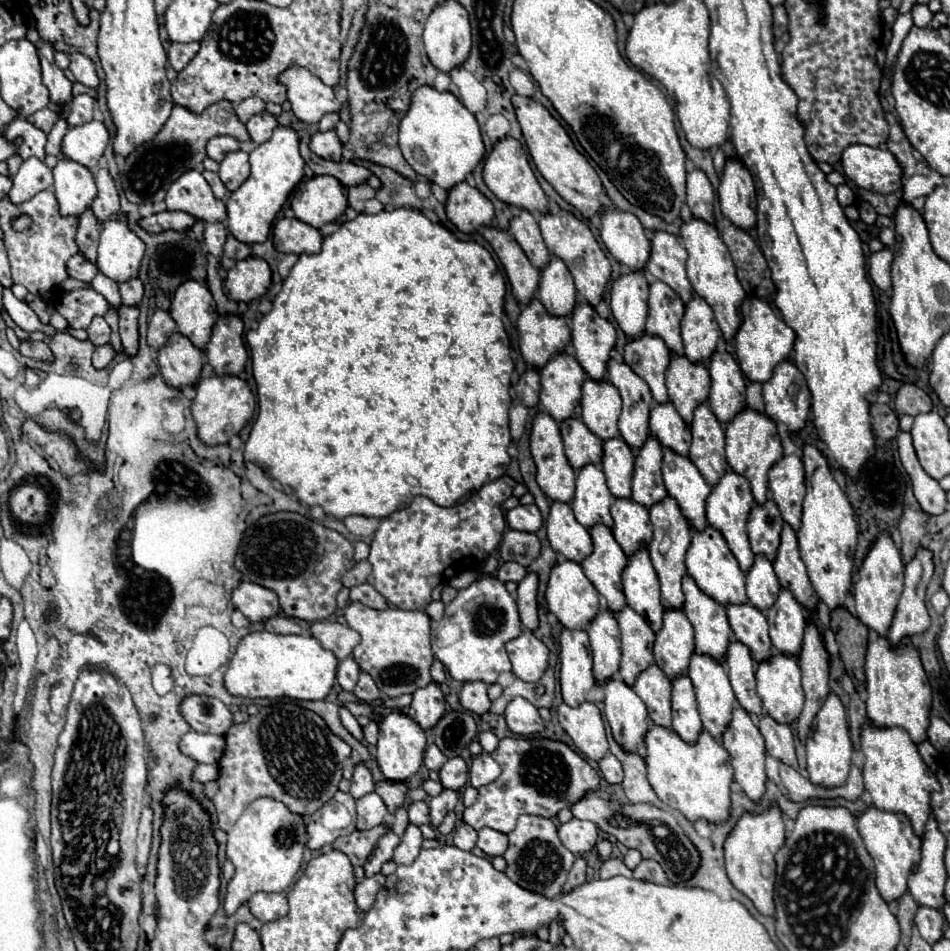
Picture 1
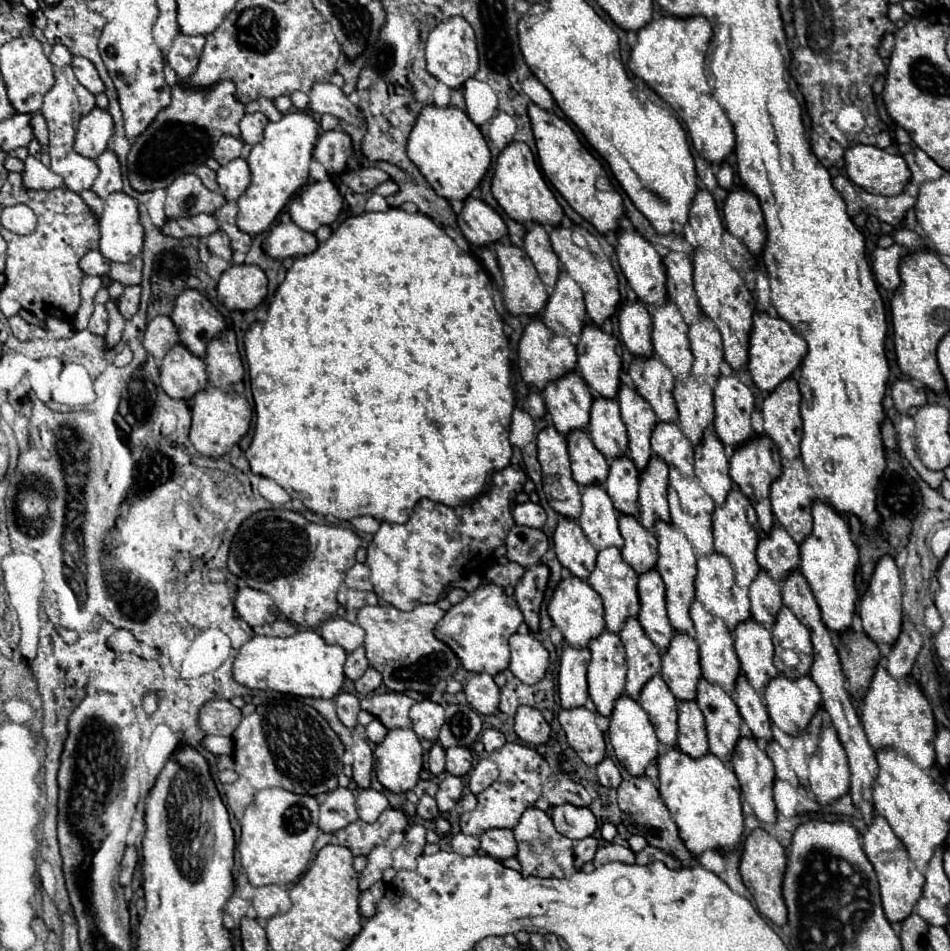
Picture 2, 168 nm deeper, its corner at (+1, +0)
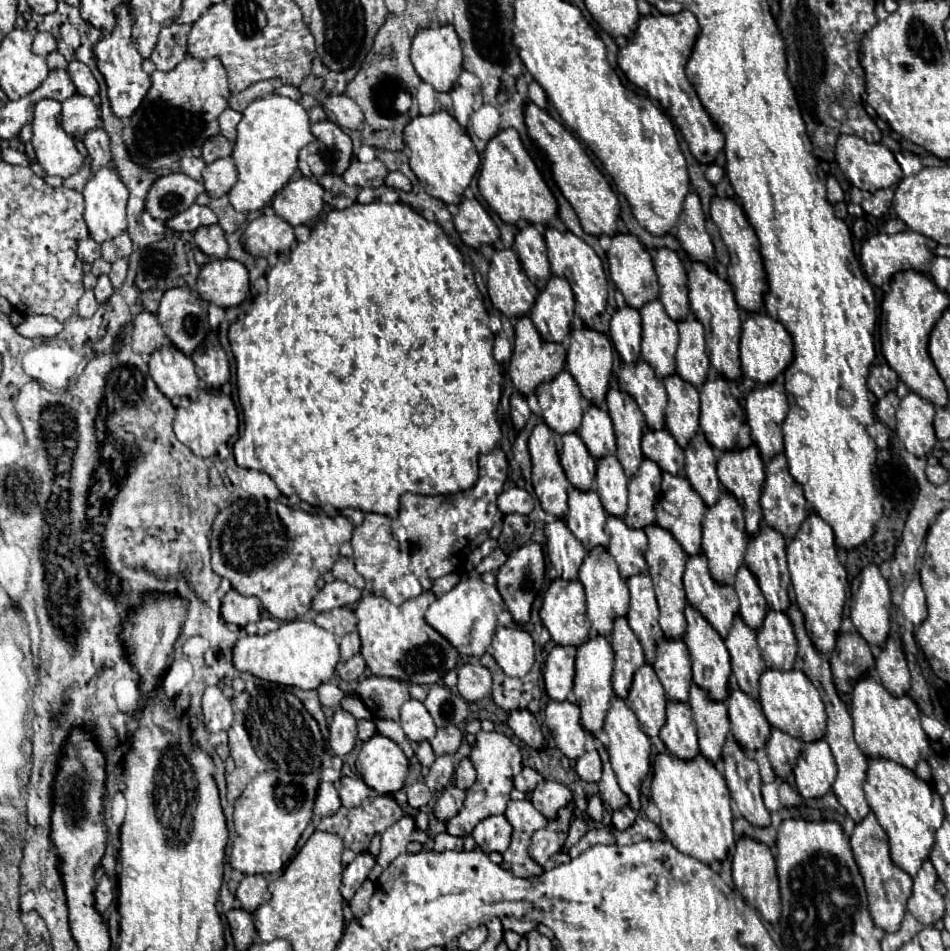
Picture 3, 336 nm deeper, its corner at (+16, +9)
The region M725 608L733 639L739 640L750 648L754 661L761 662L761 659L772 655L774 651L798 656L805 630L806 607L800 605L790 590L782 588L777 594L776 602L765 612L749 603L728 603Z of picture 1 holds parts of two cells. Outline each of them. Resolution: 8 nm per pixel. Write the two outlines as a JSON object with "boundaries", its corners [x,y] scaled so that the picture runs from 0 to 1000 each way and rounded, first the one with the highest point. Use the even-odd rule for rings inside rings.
{"boundaries":[[[[832,620],[820,621],[817,633],[804,644],[815,685],[840,690],[847,662],[847,640]]],[[[766,634],[763,639],[772,672],[789,681],[794,695],[801,696],[815,687],[808,651],[803,642],[788,634]]]]}

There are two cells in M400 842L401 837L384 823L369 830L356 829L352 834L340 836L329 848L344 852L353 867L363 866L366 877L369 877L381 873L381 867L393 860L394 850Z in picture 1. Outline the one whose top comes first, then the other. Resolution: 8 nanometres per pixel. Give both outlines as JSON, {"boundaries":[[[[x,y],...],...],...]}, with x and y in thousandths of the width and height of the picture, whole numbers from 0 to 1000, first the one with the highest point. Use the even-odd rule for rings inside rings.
{"boundaries":[[[[404,865],[388,873],[373,873],[371,877],[361,878],[354,881],[346,892],[362,896],[366,900],[366,905],[374,911],[382,911],[392,897],[397,883],[403,879],[411,869]]],[[[411,871],[397,883],[395,892],[382,910],[385,922],[401,918],[401,912],[409,904],[414,904],[415,894],[421,885],[422,880],[415,877]]]]}

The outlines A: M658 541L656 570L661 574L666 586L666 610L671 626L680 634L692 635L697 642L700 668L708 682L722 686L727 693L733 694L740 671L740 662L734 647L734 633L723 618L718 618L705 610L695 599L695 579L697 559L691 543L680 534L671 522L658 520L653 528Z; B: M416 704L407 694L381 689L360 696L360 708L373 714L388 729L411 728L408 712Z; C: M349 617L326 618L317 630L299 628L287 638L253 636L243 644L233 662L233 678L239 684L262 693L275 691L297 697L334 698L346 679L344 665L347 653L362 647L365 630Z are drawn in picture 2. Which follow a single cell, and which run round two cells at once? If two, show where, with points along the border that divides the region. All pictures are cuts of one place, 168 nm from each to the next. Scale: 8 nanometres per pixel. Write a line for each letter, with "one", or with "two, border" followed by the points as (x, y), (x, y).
A: two, border (694, 598), (689, 604), (689, 617), (692, 622), (691, 633)
B: one
C: two, border (317, 630), (327, 643), (340, 645), (346, 653)

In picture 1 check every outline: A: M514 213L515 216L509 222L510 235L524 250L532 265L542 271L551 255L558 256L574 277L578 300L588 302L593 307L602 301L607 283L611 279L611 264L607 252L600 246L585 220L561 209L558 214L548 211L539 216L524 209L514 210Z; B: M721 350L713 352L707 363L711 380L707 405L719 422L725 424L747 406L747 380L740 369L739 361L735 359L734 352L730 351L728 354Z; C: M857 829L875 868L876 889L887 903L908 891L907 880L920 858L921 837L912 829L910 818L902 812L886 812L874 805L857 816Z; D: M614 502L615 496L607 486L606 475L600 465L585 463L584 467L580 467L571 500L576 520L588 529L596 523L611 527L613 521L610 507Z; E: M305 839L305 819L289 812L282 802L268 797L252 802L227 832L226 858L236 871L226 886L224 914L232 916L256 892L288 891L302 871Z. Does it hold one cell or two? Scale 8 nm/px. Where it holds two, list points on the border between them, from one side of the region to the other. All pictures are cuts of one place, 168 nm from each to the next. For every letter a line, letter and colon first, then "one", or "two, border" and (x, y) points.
A: two, border (537, 216), (537, 226), (541, 238), (551, 254)
B: one
C: one
D: one
E: one

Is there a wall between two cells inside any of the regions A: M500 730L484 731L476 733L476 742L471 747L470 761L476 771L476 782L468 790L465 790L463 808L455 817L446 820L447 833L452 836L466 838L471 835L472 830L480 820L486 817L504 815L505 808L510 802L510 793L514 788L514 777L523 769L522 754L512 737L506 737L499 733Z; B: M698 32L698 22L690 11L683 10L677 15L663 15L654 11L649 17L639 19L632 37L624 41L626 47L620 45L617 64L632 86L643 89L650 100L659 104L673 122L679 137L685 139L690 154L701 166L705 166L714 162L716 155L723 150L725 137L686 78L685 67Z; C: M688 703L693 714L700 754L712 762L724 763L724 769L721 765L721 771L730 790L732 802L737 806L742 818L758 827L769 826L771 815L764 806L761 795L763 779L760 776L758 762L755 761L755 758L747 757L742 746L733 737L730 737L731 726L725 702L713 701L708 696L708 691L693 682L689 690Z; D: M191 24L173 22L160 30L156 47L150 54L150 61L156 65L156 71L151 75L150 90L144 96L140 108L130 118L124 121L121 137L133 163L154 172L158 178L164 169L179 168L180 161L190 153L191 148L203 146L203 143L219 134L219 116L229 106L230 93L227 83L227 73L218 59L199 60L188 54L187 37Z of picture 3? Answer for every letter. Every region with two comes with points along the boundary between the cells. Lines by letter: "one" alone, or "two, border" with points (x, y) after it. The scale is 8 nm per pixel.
A: one
B: one
C: two, border (729, 736), (722, 746), (720, 761)
D: two, border (189, 54), (169, 70), (156, 70)

